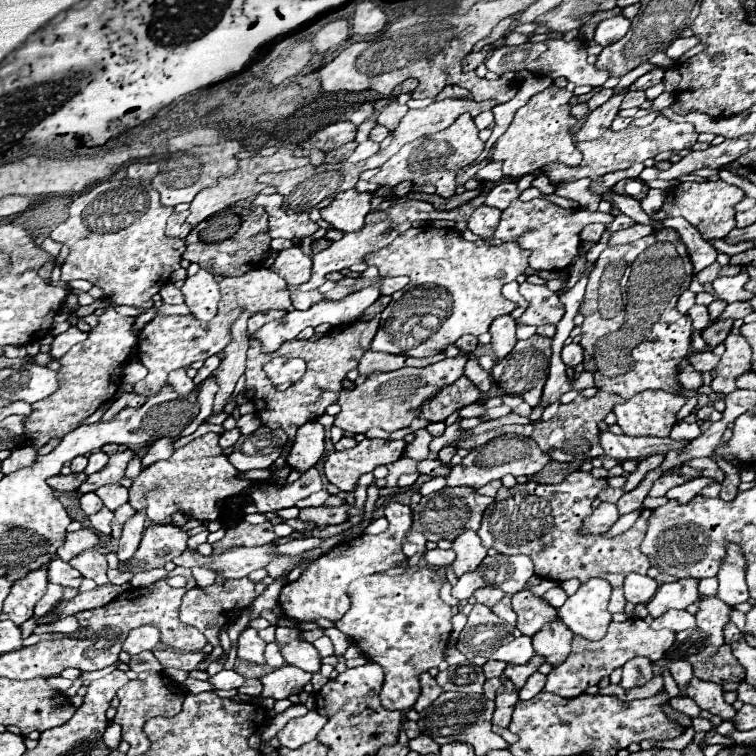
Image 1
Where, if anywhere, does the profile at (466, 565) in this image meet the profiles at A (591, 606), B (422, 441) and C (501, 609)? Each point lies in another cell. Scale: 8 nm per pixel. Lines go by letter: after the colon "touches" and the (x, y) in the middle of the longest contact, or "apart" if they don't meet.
A: apart
B: apart
C: apart

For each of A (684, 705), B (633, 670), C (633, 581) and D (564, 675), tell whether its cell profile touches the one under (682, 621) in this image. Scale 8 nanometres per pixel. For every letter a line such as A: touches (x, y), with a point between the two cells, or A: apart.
A: apart
B: apart
C: apart
D: touches (662, 628)

